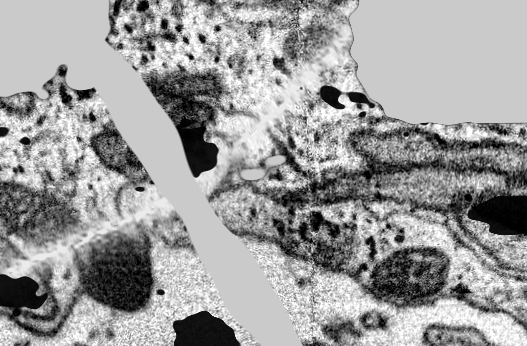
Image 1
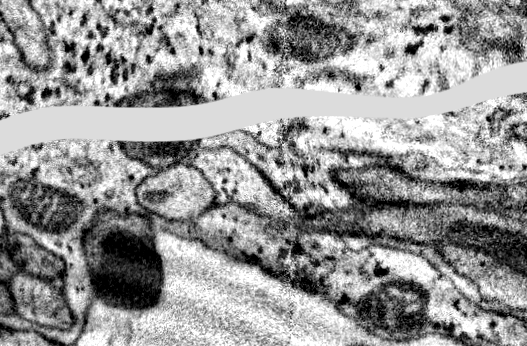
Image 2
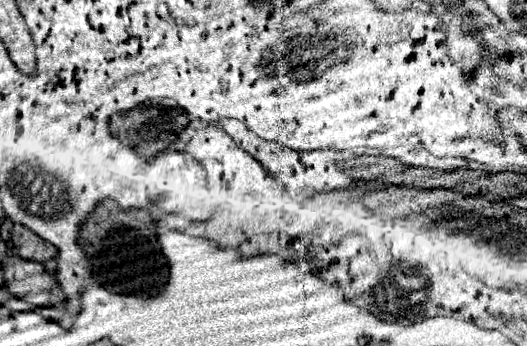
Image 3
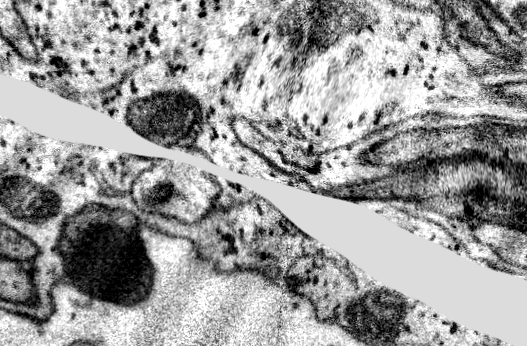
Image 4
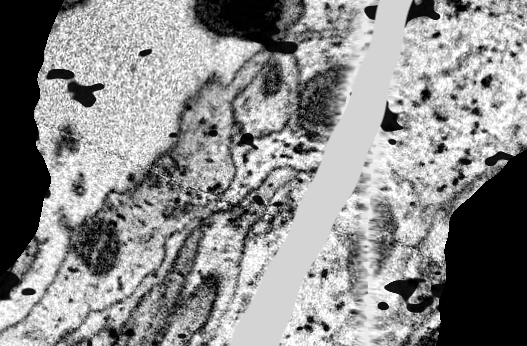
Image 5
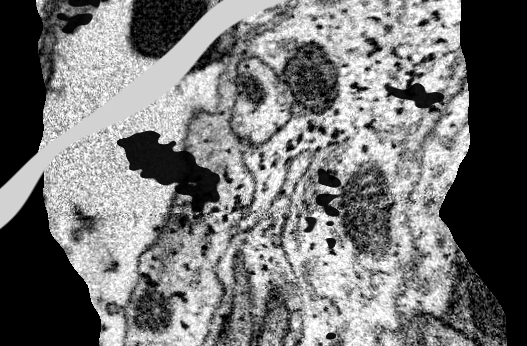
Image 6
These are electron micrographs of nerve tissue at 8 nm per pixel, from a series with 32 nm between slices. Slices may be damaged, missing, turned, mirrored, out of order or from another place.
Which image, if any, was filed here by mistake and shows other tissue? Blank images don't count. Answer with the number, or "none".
none

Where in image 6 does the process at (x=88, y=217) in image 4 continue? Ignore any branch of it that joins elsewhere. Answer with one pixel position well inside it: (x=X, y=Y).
(x=174, y=10)

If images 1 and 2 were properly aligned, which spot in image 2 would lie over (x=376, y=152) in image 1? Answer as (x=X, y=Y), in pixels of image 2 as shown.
(x=352, y=188)

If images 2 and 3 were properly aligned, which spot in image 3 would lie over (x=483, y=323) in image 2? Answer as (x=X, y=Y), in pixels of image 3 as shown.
(x=490, y=304)

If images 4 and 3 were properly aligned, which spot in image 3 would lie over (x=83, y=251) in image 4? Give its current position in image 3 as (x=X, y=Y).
(x=99, y=249)

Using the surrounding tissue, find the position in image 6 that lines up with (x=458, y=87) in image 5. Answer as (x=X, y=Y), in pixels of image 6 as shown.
(x=408, y=32)

